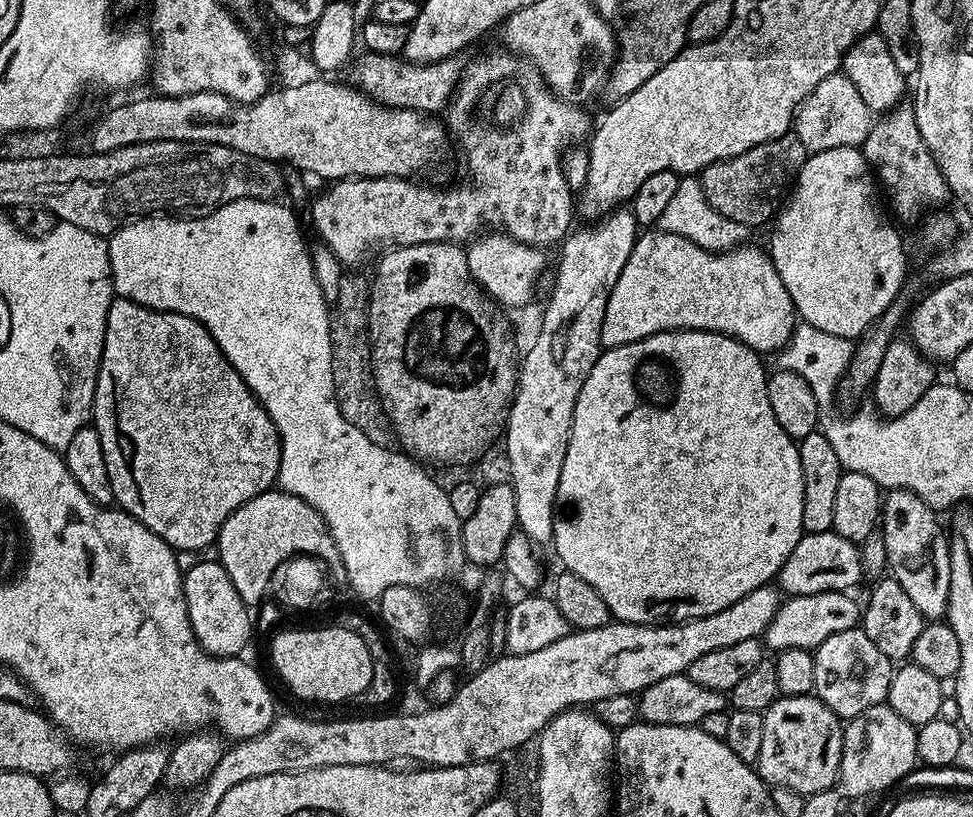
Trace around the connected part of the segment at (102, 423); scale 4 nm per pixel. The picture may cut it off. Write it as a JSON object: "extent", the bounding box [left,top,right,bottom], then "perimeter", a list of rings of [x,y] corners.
{"extent":[91,298,280,553],"perimeter":[[[119,298],[113,299],[106,314],[104,349],[100,359],[100,373],[96,375],[96,393],[92,403],[91,419],[96,433],[102,438],[102,454],[106,458],[106,470],[110,474],[110,486],[115,503],[129,512],[138,522],[145,524],[158,538],[162,538],[177,553],[200,552],[217,543],[220,527],[250,498],[269,491],[280,479],[280,435],[266,410],[257,402],[256,395],[242,382],[238,370],[222,354],[214,338],[194,318],[177,312],[159,312]]]}

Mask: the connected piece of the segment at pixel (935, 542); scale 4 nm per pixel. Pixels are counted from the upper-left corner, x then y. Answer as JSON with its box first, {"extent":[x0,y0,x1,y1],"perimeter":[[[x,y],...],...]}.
{"extent":[882,488,950,622],"perimeter":[[[905,488],[891,489],[882,500],[882,535],[886,542],[887,571],[906,590],[925,621],[940,622],[948,615],[950,598],[949,537],[936,521],[937,513],[918,494]]]}

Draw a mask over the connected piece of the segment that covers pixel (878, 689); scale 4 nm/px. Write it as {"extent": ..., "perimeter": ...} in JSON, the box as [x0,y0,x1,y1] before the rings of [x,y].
{"extent":[814,627,893,721],"perimeter":[[[863,627],[842,630],[842,634],[830,634],[826,642],[814,649],[814,694],[823,704],[830,706],[836,716],[849,721],[864,714],[870,707],[887,701],[893,671],[893,661],[888,660],[886,654],[882,654],[882,650],[878,650],[874,642],[870,642],[870,638],[866,638]]]}

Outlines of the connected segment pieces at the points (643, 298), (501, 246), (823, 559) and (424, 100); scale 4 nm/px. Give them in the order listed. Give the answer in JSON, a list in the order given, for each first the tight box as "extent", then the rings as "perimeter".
[{"extent":[602,230,798,354],"perimeter":[[[659,230],[641,231],[606,302],[606,318],[602,318],[603,347],[617,348],[659,332],[679,332],[682,328],[689,328],[733,336],[735,340],[741,340],[761,354],[779,353],[788,343],[798,323],[796,307],[794,302],[790,302],[790,293],[782,278],[778,278],[778,270],[771,255],[765,249],[763,252],[760,248],[748,247],[731,248],[728,252],[711,252],[690,238],[682,238],[682,234]]]},{"extent":[467,230,545,309],"perimeter":[[[492,230],[481,234],[467,245],[470,274],[481,288],[505,309],[524,308],[536,292],[536,283],[544,272],[545,249],[523,244],[509,236],[507,231]]]},{"extent":[778,532,866,596],"perimeter":[[[805,532],[782,566],[778,577],[779,591],[788,596],[848,592],[866,576],[860,554],[857,541],[842,538],[836,532]]]},{"extent":[355,54,462,114],"perimeter":[[[364,54],[364,57],[356,64],[355,83],[365,96],[371,96],[373,100],[388,105],[389,108],[414,108],[417,112],[436,114],[436,111],[447,109],[460,82],[462,64],[459,59],[449,58],[436,60],[432,64],[413,64],[405,62],[396,56],[373,56]]]}]

